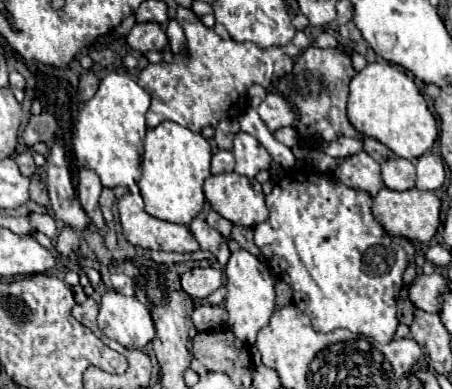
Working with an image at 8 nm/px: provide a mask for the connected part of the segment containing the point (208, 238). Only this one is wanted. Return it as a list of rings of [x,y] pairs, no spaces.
[[[194,218],[188,228],[192,230],[192,234],[198,240],[198,244],[200,244],[202,250],[210,250],[222,266],[228,264],[230,250],[228,250],[226,238],[220,236],[216,230],[212,230],[212,226],[208,226],[204,218]]]

